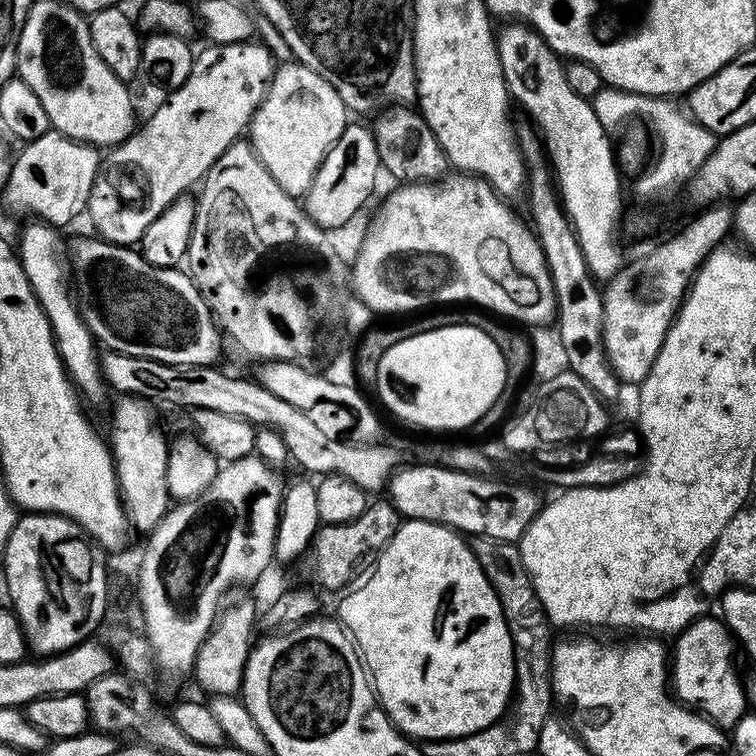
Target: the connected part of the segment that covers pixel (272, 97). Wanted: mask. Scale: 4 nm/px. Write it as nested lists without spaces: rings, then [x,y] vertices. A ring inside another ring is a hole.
[[[291,62],[275,69],[264,101],[256,107],[248,127],[248,142],[274,180],[285,186],[312,183],[325,154],[347,128],[350,112],[338,90],[308,66]]]

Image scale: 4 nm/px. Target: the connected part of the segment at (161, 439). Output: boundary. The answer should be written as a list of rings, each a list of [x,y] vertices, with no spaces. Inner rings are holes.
[[[121,393],[112,408],[112,430],[108,442],[116,466],[121,499],[133,529],[148,534],[165,516],[172,499],[167,489],[167,468],[170,447],[154,416],[155,407],[141,396]]]

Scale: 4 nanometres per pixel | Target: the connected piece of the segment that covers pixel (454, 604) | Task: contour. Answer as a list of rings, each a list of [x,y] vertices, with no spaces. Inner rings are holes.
[[[405,519],[401,523],[400,529],[394,534],[392,541],[376,557],[376,562],[367,573],[366,579],[357,583],[347,594],[339,597],[341,600],[338,619],[348,629],[348,634],[352,637],[364,661],[365,669],[378,697],[379,707],[387,712],[388,719],[396,725],[403,735],[415,738],[420,742],[452,740],[455,736],[471,736],[473,732],[480,732],[483,728],[489,728],[505,715],[514,696],[516,663],[514,662],[512,639],[510,638],[510,630],[506,626],[504,611],[500,605],[498,594],[490,586],[490,582],[482,570],[480,556],[477,553],[472,553],[471,546],[463,539],[468,541],[455,528],[435,524],[433,521]]]

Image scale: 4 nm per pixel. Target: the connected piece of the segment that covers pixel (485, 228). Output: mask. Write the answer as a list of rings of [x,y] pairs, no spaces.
[[[452,174],[432,182],[401,183],[384,200],[384,209],[372,220],[364,241],[360,244],[360,253],[356,261],[350,264],[350,288],[356,296],[372,312],[396,312],[392,314],[411,314],[421,310],[431,309],[431,304],[439,306],[458,306],[462,298],[471,297],[491,304],[501,310],[501,317],[509,321],[521,320],[524,324],[544,324],[556,315],[556,290],[552,285],[552,275],[548,272],[548,264],[544,261],[544,252],[540,249],[539,239],[527,223],[516,217],[516,212],[491,188],[489,181],[473,174]]]

